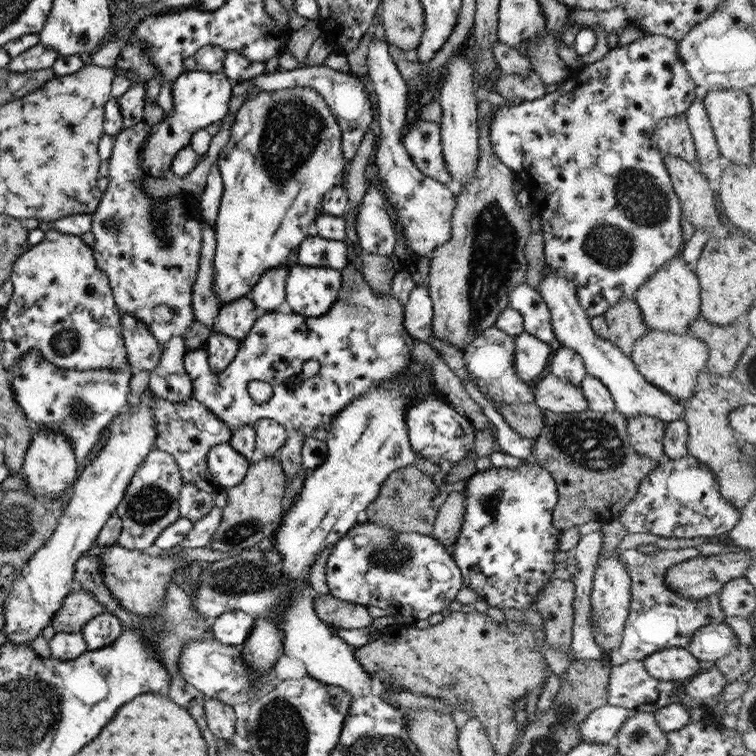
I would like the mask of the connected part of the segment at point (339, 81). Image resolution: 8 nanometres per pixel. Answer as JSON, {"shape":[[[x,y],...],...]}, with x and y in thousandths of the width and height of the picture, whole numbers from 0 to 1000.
{"shape":[[[403,87],[402,90],[392,90],[382,94],[365,97],[352,97],[324,106],[333,111],[332,116],[341,116],[341,122],[360,122],[362,119],[376,119],[386,115],[413,116],[423,123],[423,127],[433,134],[439,153],[444,155],[450,173],[452,173],[452,197],[454,206],[459,212],[462,220],[466,210],[472,204],[479,183],[484,177],[484,172],[492,163],[497,140],[495,139],[495,128],[492,120],[474,101],[463,97],[447,95],[431,87]]]}

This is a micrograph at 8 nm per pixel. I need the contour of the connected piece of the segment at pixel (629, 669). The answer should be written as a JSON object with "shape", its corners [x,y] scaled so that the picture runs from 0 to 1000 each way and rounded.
{"shape":[[[849,873],[810,880],[806,898],[804,931],[810,934],[865,943],[886,931],[892,901],[860,894]]]}

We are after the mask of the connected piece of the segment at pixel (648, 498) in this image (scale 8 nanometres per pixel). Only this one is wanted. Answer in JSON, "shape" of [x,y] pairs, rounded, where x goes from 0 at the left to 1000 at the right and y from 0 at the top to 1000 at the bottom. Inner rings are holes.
{"shape":[[[913,602],[898,608],[880,607],[849,634],[839,660],[823,673],[819,689],[832,705],[857,705],[897,712],[921,712],[921,709],[946,710],[968,701],[978,689],[979,679],[974,671],[955,660],[947,630],[937,616],[923,611]]]}

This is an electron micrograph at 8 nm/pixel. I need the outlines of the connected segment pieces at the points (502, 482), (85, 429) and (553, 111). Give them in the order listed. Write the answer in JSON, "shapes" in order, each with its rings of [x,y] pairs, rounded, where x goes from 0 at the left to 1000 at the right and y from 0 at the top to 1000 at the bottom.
{"shapes":[[[[690,607],[685,619],[644,620],[630,624],[616,635],[614,693],[608,709],[602,714],[599,739],[610,754],[612,770],[642,794],[648,803],[664,807],[683,804],[709,808],[712,787],[733,766],[734,733],[739,726],[743,701],[731,692],[731,675],[739,661],[738,646],[730,627],[706,607]]],[[[49,464],[40,466],[17,484],[15,513],[22,524],[26,541],[32,541],[34,554],[44,558],[45,565],[54,569],[73,569],[83,571],[95,583],[95,595],[101,602],[101,611],[116,607],[139,579],[142,565],[148,556],[157,550],[172,532],[172,504],[176,499],[176,489],[169,480],[163,489],[83,489],[70,484],[66,479],[58,478]]],[[[857,46],[845,50],[831,60],[807,63],[807,67],[795,78],[775,86],[762,95],[754,97],[749,103],[750,114],[737,118],[730,123],[722,123],[717,130],[693,134],[685,139],[668,139],[656,143],[648,159],[648,188],[655,206],[672,222],[676,222],[696,254],[701,257],[701,278],[712,283],[716,294],[716,307],[720,311],[721,351],[735,356],[741,364],[749,364],[762,377],[766,401],[786,421],[798,418],[799,413],[820,399],[820,394],[840,397],[841,384],[857,373],[862,365],[889,341],[898,339],[906,321],[902,317],[901,270],[894,259],[885,228],[878,220],[872,198],[864,192],[864,172],[876,159],[884,153],[902,153],[915,135],[921,132],[926,118],[910,101],[905,91],[899,73],[897,73],[897,54],[876,46]]]]}

